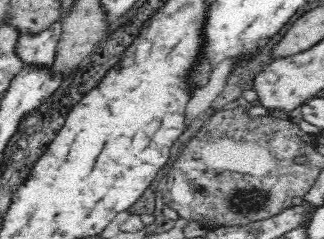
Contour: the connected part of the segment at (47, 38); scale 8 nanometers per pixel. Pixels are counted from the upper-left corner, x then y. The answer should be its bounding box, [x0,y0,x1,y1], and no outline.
[16,21,62,65]

